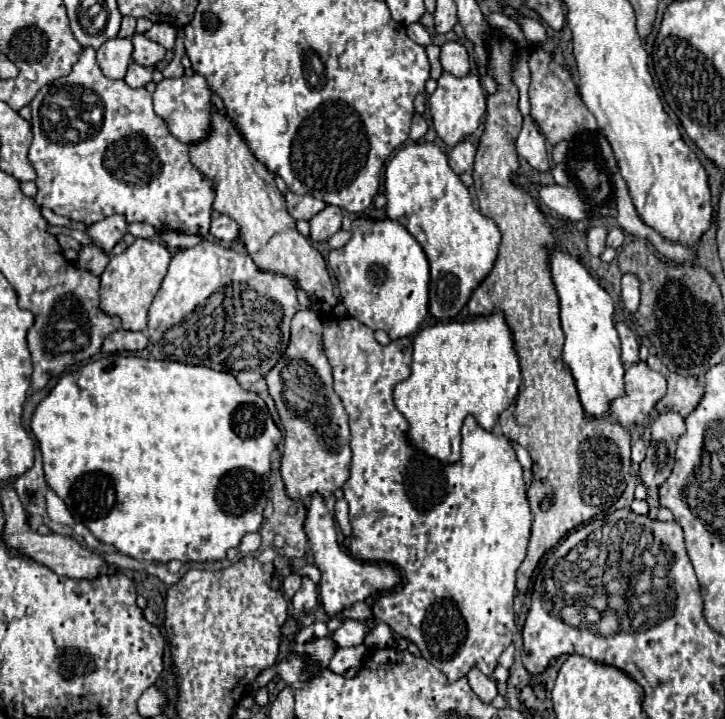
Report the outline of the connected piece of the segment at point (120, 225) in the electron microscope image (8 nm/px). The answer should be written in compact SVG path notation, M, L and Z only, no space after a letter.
M120 215L106 217L100 223L94 223L86 229L86 235L90 237L92 245L100 245L104 253L112 253L114 245L126 235L126 221Z

